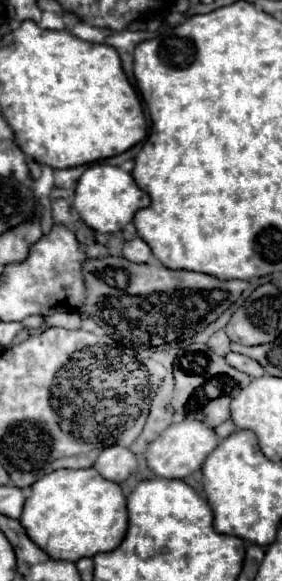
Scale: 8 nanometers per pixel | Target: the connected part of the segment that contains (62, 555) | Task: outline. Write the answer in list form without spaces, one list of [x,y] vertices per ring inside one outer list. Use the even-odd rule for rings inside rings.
[[[93,468],[55,470],[31,486],[19,522],[47,556],[77,562],[99,552],[111,552],[121,544],[127,532],[125,496],[119,484],[101,478]]]

